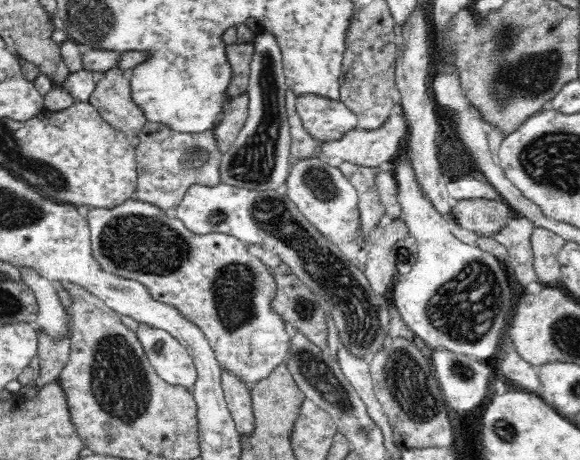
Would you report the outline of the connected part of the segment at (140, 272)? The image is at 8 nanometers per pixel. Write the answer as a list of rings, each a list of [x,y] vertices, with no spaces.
[[[128,199],[126,202],[114,208],[91,208],[88,210],[87,221],[88,229],[90,229],[92,257],[94,257],[94,261],[100,265],[100,270],[124,279],[138,281],[148,289],[148,292],[152,295],[154,300],[178,309],[178,313],[180,313],[182,317],[200,327],[202,333],[206,335],[206,339],[208,339],[212,351],[214,351],[214,356],[222,372],[228,372],[231,376],[242,380],[251,387],[268,378],[280,364],[288,360],[291,330],[287,326],[283,316],[280,316],[275,311],[275,308],[273,308],[273,300],[277,293],[277,282],[273,277],[271,268],[267,267],[262,260],[249,251],[248,244],[244,242],[244,240],[219,232],[196,235],[194,232],[188,230],[177,216],[170,218],[166,215],[166,211],[162,211],[153,204],[144,203],[138,199]]]

